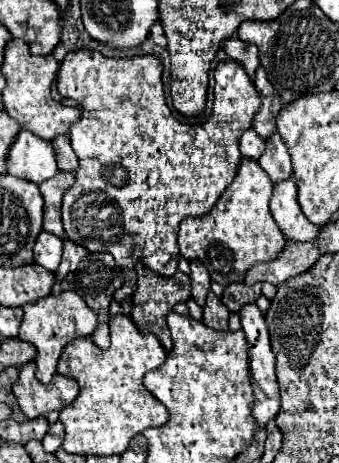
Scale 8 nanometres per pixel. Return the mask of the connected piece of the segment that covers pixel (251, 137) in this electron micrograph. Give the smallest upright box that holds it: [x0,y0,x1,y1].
[240,129,264,161]

